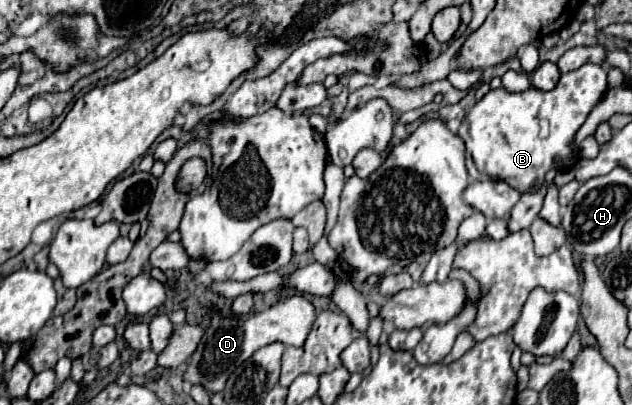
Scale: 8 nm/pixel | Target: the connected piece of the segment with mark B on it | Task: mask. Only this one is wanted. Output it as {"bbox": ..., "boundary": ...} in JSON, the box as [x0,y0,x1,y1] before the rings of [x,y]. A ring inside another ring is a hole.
{"bbox":[459,64,607,192],"boundary":[[[583,64],[579,70],[563,74],[559,86],[549,92],[539,88],[525,92],[507,92],[505,88],[489,90],[461,122],[459,136],[465,140],[479,172],[495,180],[505,180],[519,192],[527,192],[535,180],[543,180],[549,168],[575,164],[577,148],[573,146],[573,136],[603,98],[605,90],[607,72],[599,64]],[[543,116],[549,124],[539,128]]]}

